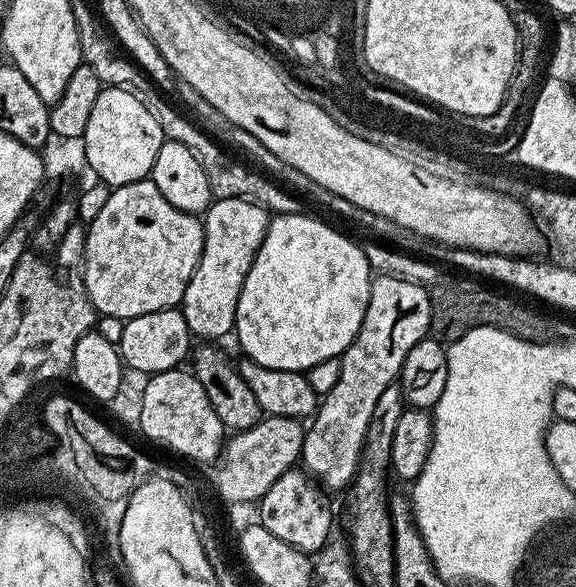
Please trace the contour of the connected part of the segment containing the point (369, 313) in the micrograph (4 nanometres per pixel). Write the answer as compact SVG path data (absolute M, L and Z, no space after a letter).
M383 273L377 274L372 280L372 288L370 289L370 297L366 305L366 313L362 325L358 329L358 333L354 337L354 341L347 349L344 350L343 355L339 356L340 372L338 373L338 382L334 384L334 389L330 389L328 395L323 396L319 400L314 418L311 420L310 426L307 428L304 436L304 450L302 452L303 464L307 467L309 472L312 472L319 480L325 484L329 483L332 487L347 488L352 482L352 477L356 473L356 466L360 460L360 449L364 444L366 437L366 425L370 425L370 413L374 413L374 405L378 405L378 397L382 397L382 393L386 393L388 387L393 386L400 378L400 370L406 361L406 353L410 353L410 349L414 349L414 345L418 345L418 341L425 338L429 334L432 326L432 309L434 306L433 300L428 300L427 286L421 285L419 282L411 279L402 279L399 275L385 275Z

